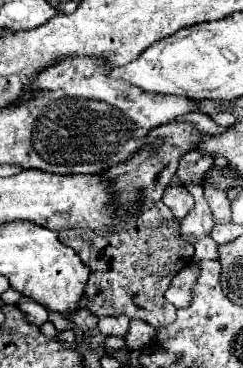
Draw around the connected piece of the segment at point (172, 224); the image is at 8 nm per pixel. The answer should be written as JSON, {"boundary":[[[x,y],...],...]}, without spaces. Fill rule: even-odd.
{"boundary":[[[168,123],[152,129],[144,145],[132,153],[126,161],[110,167],[108,171],[102,171],[100,175],[108,179],[110,191],[118,207],[124,211],[130,211],[130,217],[126,221],[120,221],[116,225],[106,225],[100,229],[62,229],[58,231],[58,237],[62,243],[72,247],[84,265],[90,267],[90,279],[84,289],[84,299],[88,301],[86,309],[94,315],[126,315],[130,319],[142,319],[154,327],[166,325],[174,321],[176,307],[164,299],[164,291],[170,287],[170,281],[178,271],[182,271],[186,265],[192,263],[194,247],[182,237],[180,233],[180,221],[174,219],[172,211],[162,203],[164,187],[174,181],[174,173],[178,167],[178,161],[184,153],[190,151],[190,135],[198,131],[190,123]]]}

